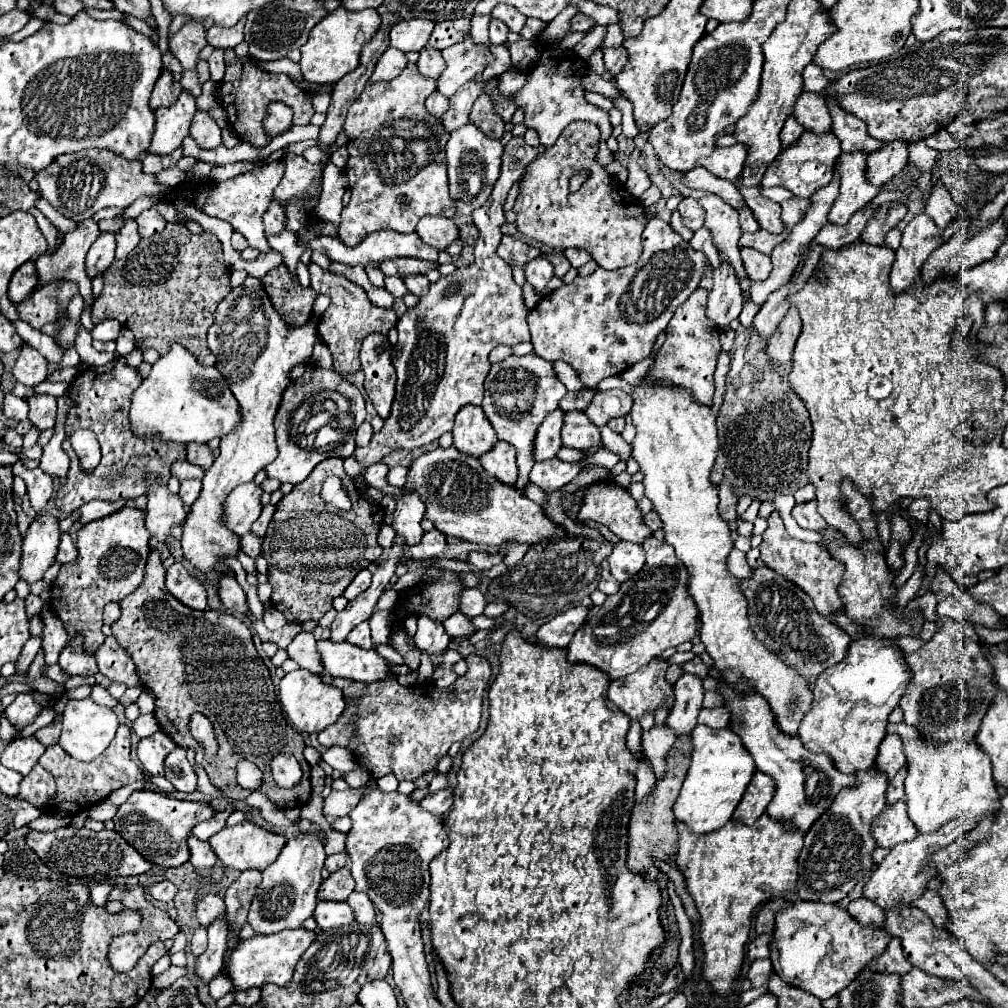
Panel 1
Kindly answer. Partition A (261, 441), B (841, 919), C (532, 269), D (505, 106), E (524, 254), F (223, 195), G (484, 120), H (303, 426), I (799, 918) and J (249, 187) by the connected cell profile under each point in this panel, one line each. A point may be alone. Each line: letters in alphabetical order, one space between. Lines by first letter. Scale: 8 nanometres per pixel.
A
B I
C
D
E
F J
G
H

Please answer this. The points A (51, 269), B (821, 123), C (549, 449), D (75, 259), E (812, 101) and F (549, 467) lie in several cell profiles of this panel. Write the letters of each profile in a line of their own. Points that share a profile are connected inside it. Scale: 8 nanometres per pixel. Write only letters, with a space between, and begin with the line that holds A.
A D
B E
C
F

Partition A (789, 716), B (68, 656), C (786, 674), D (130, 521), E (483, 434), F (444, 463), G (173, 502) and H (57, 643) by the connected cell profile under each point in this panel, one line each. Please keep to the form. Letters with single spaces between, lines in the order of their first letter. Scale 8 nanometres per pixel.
A C
B
D
E
F
G
H

